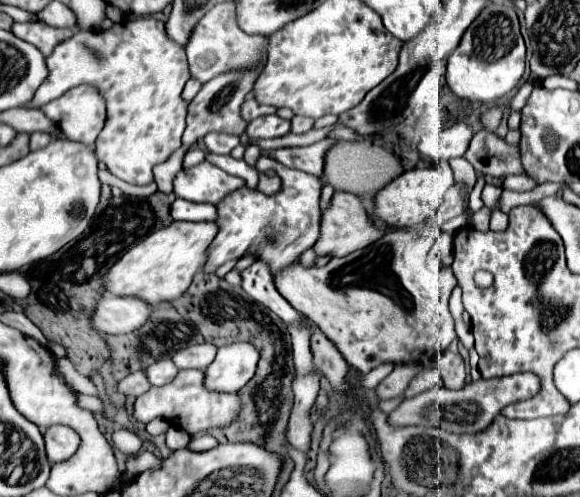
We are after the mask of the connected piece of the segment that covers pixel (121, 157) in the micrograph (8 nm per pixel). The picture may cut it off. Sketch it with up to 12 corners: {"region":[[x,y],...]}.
{"region":[[148,16],[78,30],[22,108],[98,88],[98,160],[128,184],[180,144],[186,54]]}

